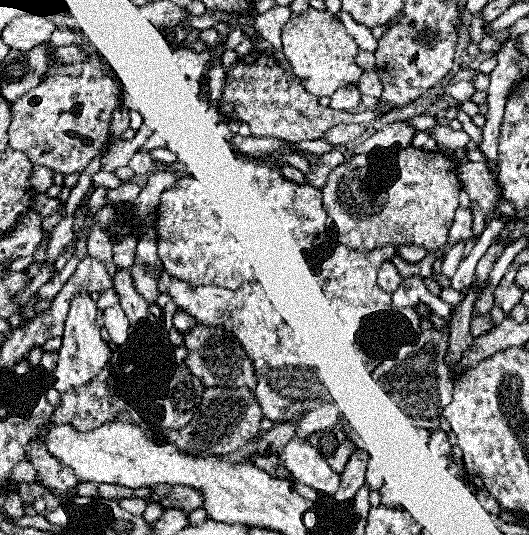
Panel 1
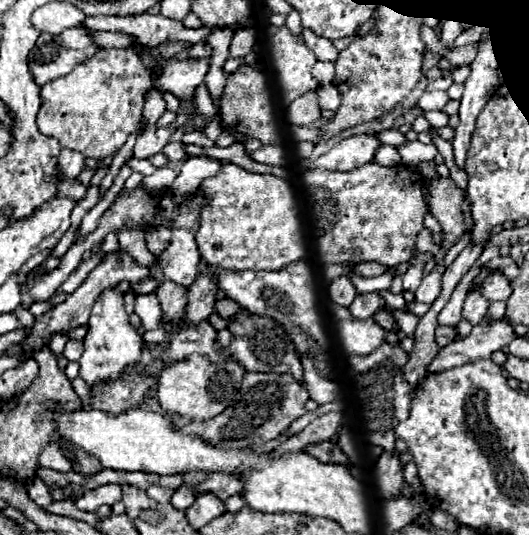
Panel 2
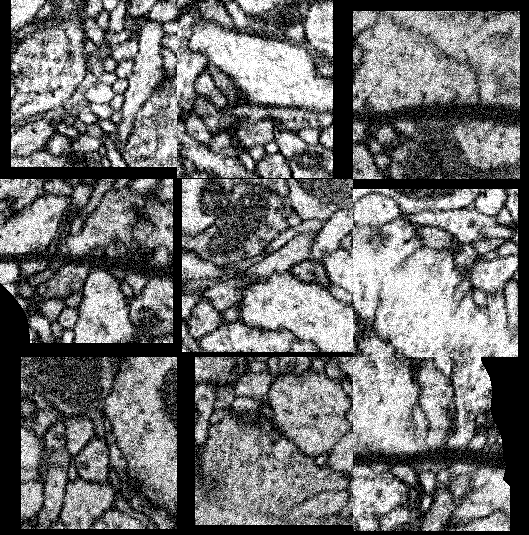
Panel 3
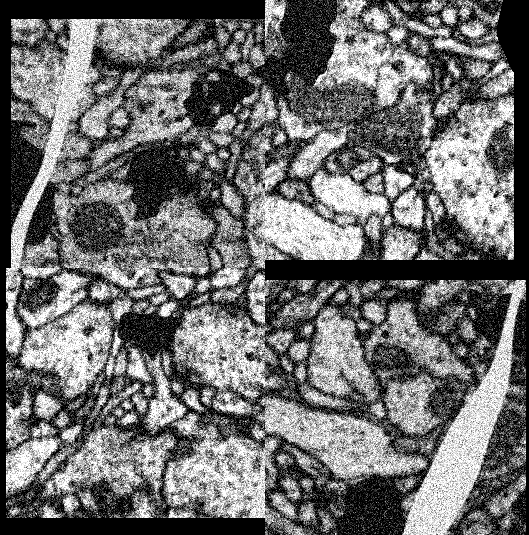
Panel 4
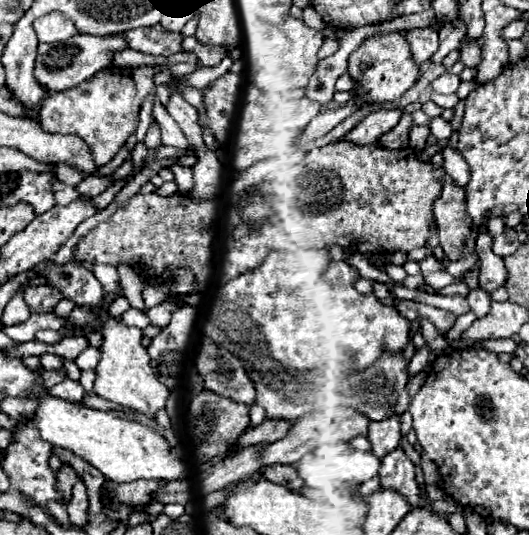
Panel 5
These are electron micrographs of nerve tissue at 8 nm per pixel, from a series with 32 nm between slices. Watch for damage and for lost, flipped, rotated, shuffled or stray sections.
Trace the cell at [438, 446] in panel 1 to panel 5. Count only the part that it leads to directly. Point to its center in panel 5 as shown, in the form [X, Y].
[397, 474]

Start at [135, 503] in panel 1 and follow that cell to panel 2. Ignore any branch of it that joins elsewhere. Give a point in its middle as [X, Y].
[162, 495]

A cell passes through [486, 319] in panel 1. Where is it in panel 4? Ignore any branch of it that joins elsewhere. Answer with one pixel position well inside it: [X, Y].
[478, 69]

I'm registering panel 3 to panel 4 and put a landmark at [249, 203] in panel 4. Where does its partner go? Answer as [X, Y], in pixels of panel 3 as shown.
[460, 367]

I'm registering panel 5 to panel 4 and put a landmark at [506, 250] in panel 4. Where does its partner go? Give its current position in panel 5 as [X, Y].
[507, 512]

